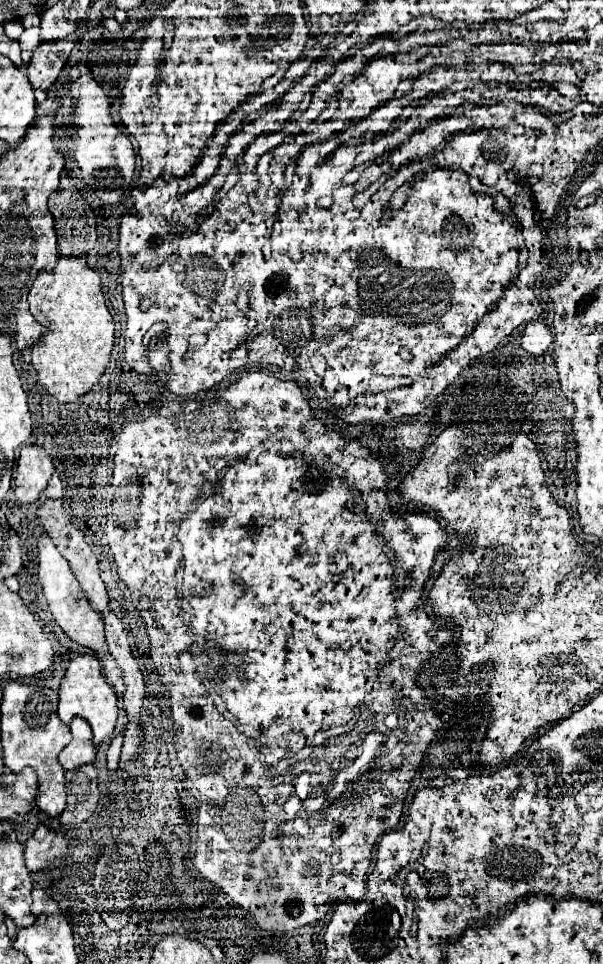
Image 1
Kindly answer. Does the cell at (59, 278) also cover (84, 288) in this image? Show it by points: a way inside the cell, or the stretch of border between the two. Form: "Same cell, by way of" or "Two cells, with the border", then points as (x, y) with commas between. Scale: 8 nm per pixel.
Same cell, by way of (71, 281)

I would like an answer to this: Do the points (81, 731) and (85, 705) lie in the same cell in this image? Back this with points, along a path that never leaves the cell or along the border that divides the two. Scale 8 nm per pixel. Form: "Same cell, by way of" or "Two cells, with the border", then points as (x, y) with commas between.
Two cells, with the border (69, 726), (71, 721), (77, 717), (85, 719), (91, 726), (93, 741), (97, 746)

